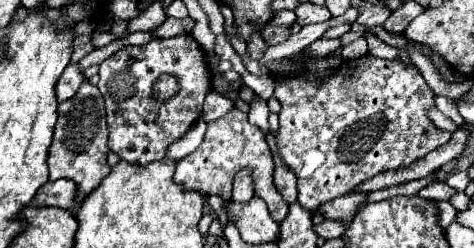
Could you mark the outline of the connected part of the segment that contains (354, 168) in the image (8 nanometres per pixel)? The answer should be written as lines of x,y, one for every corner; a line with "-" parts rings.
374,56
348,60
340,66
338,74
324,80
324,84
310,78
282,78
276,80
276,98
282,104
280,130
276,136
278,152
298,176
298,202
306,210
316,210
320,204
348,194
360,182
380,172
402,168
424,158
452,136
428,120
426,112
434,108
434,92
422,74
402,60
380,60

